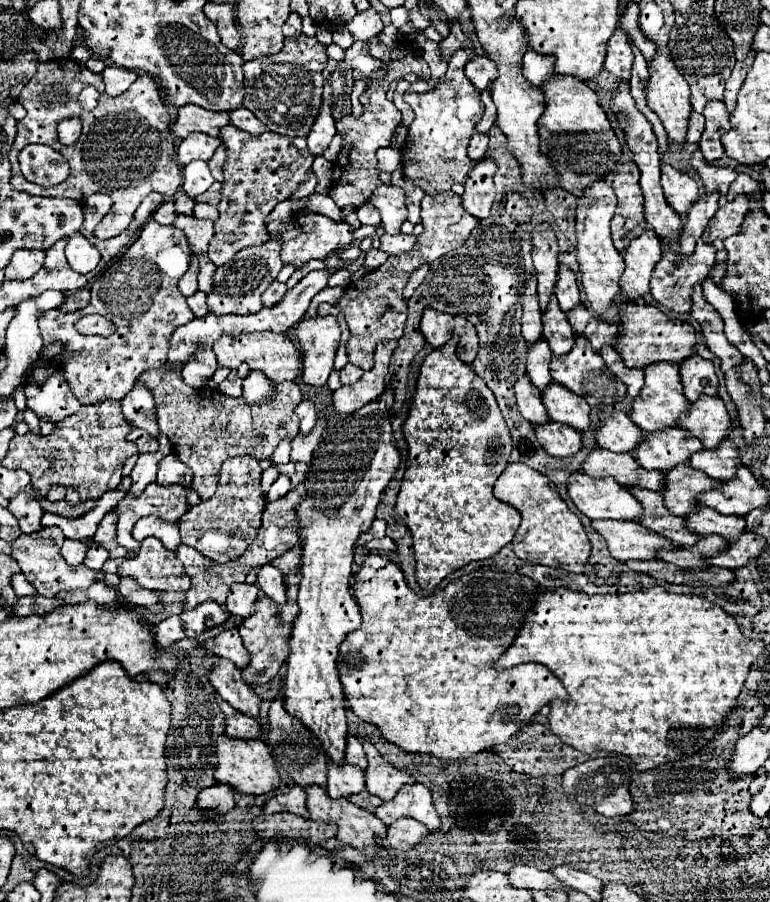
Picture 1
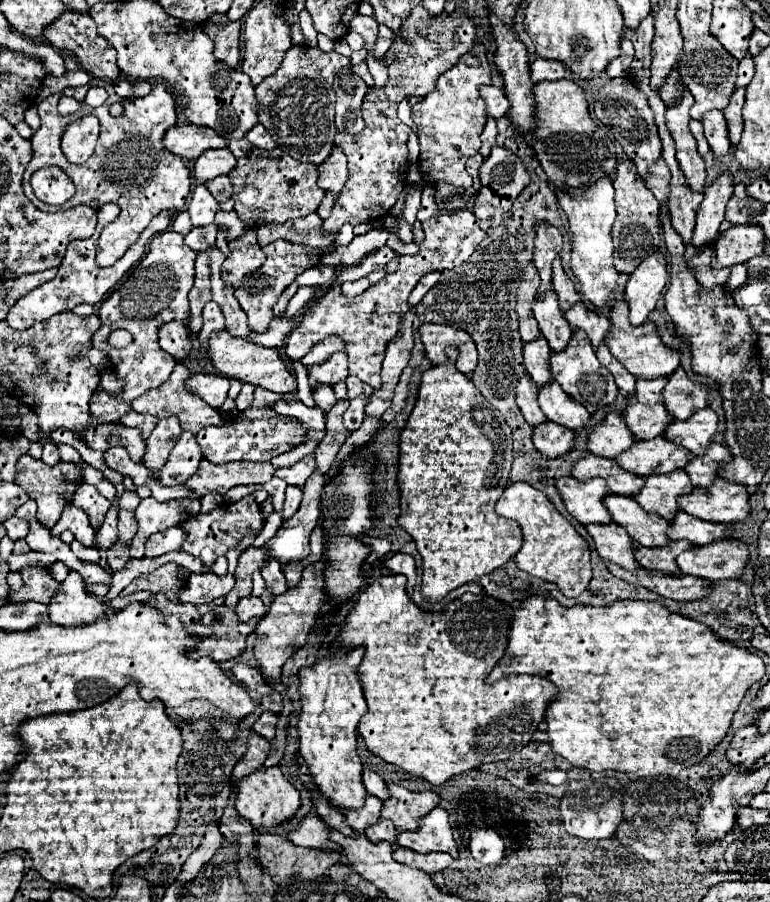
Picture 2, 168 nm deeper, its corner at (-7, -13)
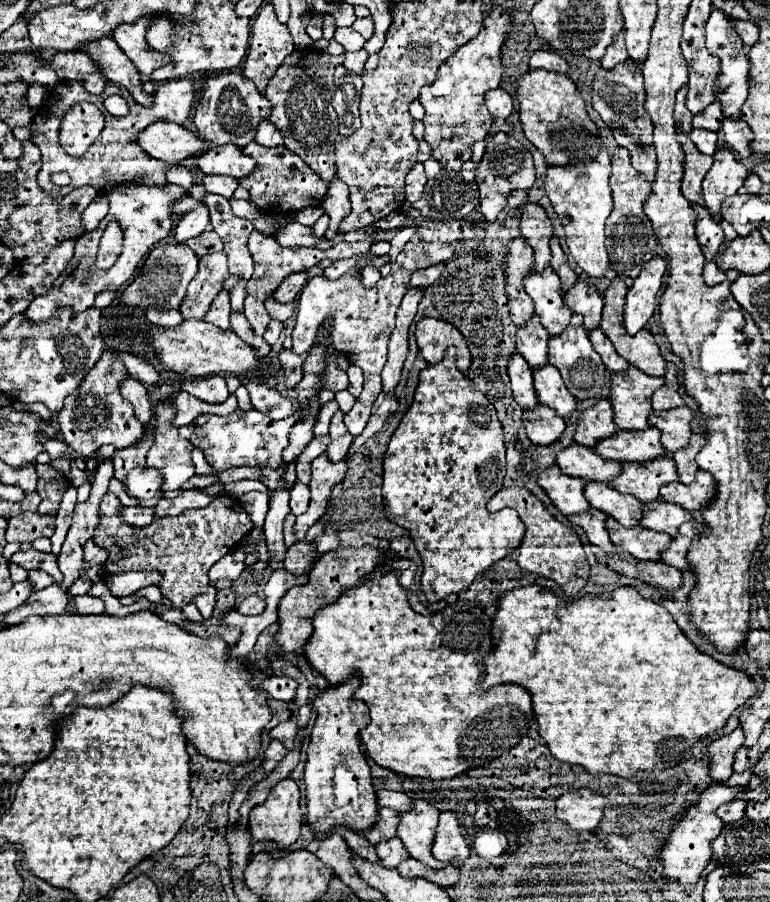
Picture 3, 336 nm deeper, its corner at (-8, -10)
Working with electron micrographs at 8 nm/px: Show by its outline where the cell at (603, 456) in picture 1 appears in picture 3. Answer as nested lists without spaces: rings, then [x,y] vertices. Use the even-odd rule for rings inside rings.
[[[571,444],[569,448],[563,448],[555,456],[557,466],[563,474],[595,480],[595,482],[609,482],[621,472],[621,464],[615,460],[603,460],[593,448]]]

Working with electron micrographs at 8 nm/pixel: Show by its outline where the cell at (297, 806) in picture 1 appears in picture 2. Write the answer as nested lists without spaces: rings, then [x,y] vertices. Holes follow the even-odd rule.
[[[312,811],[308,813],[298,825],[296,829],[292,829],[288,833],[288,839],[294,845],[302,845],[302,847],[314,847],[314,849],[338,849],[332,841],[328,841],[328,827],[326,823]]]

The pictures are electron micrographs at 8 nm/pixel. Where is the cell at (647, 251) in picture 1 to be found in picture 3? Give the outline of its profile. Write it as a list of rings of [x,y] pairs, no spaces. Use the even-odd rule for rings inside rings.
[[[655,256],[643,266],[641,274],[635,278],[633,286],[629,288],[625,314],[623,314],[625,330],[629,336],[635,336],[653,316],[657,292],[661,288],[665,270],[667,270],[667,262],[661,256]]]

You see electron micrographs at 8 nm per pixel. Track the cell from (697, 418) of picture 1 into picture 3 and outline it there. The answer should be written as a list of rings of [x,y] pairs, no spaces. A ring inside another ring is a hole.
[[[677,406],[665,412],[651,412],[649,424],[661,430],[661,444],[667,454],[673,454],[675,450],[687,446],[687,440],[691,438],[689,422],[693,418],[693,412],[687,406]]]

